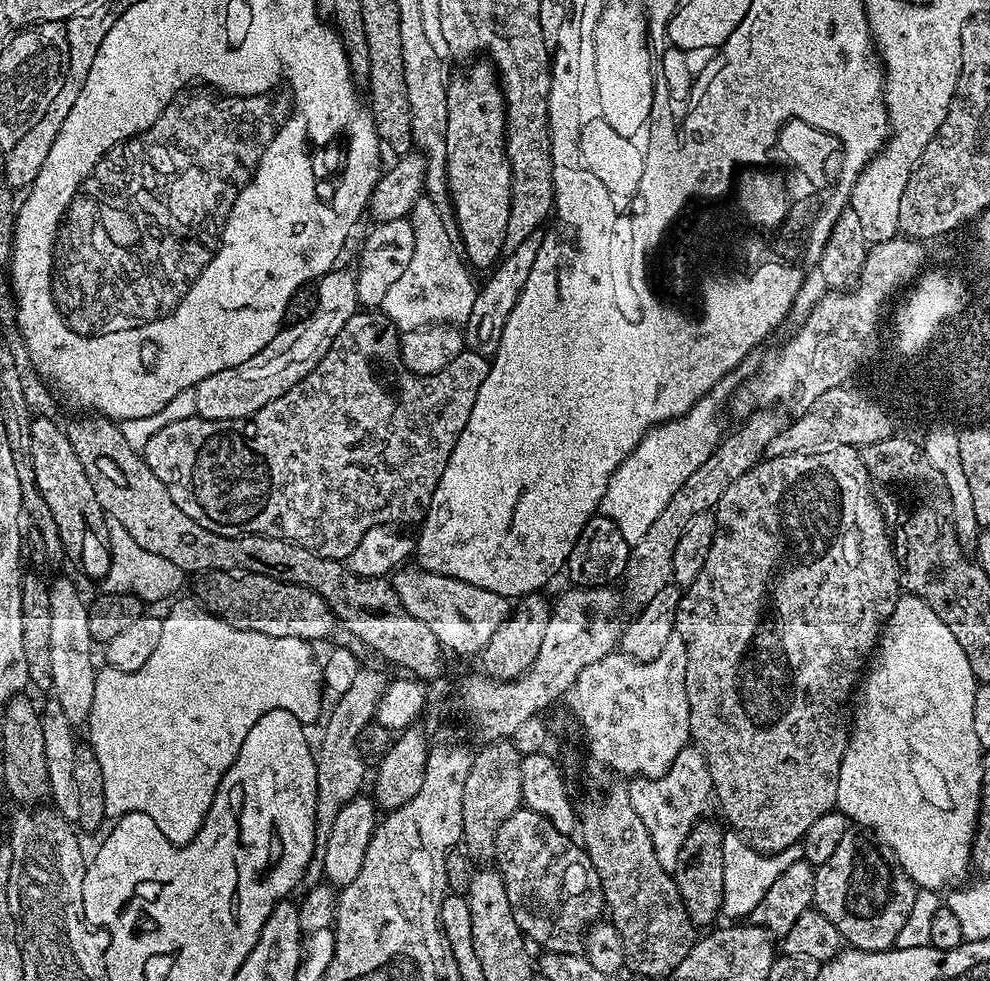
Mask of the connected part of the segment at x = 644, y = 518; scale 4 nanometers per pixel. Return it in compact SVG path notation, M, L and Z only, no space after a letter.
M713 390L708 395L701 396L686 415L677 416L652 427L638 442L636 449L620 463L618 470L614 470L614 474L609 478L599 511L606 518L610 518L614 526L618 526L618 530L622 530L622 538L626 538L629 546L642 542L646 530L654 526L654 518L658 518L658 514L666 510L666 505L670 503L670 498L674 498L674 494L678 494L682 482L686 482L686 478L690 478L690 474L694 474L694 470L698 470L698 466L702 466L702 462L710 458L710 454L720 443L722 431L720 432L720 424L716 421L720 416L718 393L719 391Z

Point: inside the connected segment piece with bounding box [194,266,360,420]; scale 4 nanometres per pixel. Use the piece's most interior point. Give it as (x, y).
(235, 394)

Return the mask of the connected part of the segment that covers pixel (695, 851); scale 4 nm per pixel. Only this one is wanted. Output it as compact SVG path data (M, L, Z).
M700 819L690 834L686 834L686 842L682 842L682 850L678 850L674 873L688 916L697 926L715 925L716 915L719 917L722 912L722 846L726 832L723 827L720 829L714 821L708 819Z

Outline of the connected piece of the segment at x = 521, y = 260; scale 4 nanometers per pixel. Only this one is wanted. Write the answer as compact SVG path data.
M533 238L522 242L522 246L511 249L491 269L488 281L479 287L474 298L474 307L470 316L463 323L464 344L469 351L492 350L500 341L502 330L506 326L506 318L510 310L514 310L514 302L518 302L518 296L522 294L522 288L526 286L526 280L530 278L530 270L534 267L536 251L540 249L540 240Z

